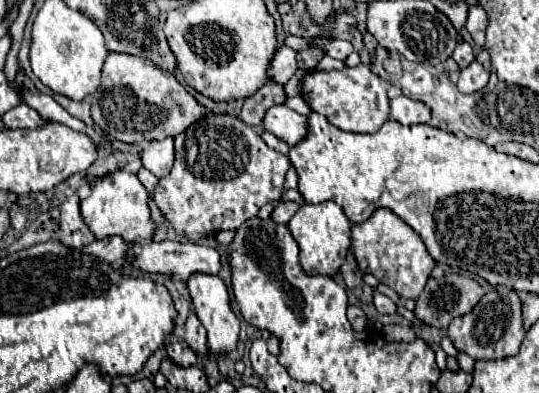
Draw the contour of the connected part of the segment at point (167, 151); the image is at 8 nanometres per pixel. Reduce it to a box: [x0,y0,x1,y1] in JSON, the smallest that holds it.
[142,136,174,178]

